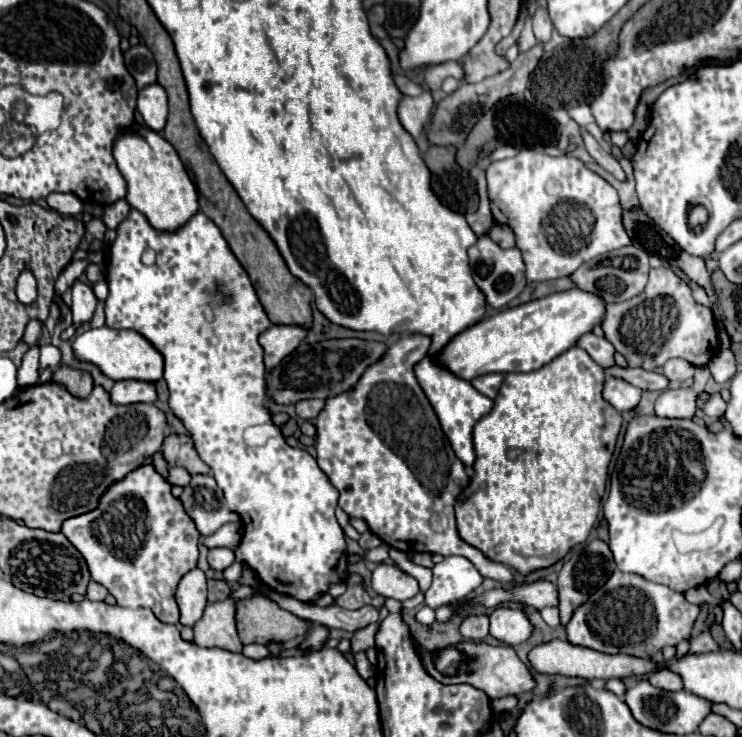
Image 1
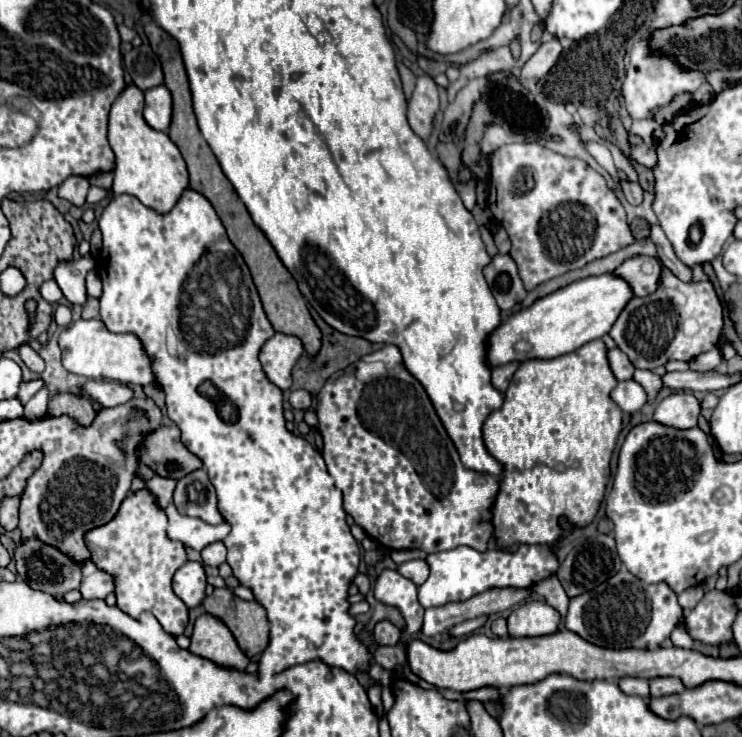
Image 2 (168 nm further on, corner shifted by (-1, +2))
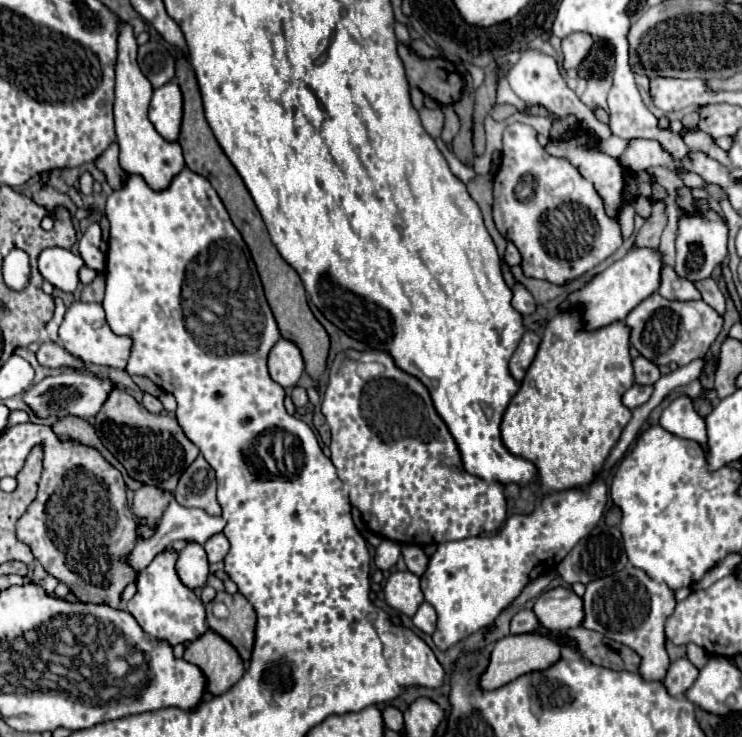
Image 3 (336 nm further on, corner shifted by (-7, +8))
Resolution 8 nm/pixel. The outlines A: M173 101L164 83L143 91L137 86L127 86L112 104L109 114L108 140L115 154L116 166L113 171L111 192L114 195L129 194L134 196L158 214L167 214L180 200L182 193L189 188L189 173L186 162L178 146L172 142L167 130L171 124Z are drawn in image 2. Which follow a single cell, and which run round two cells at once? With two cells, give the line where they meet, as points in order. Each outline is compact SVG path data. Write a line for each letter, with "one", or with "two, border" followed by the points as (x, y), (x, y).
A: two, border (143, 91), (143, 119), (154, 129), (166, 132)

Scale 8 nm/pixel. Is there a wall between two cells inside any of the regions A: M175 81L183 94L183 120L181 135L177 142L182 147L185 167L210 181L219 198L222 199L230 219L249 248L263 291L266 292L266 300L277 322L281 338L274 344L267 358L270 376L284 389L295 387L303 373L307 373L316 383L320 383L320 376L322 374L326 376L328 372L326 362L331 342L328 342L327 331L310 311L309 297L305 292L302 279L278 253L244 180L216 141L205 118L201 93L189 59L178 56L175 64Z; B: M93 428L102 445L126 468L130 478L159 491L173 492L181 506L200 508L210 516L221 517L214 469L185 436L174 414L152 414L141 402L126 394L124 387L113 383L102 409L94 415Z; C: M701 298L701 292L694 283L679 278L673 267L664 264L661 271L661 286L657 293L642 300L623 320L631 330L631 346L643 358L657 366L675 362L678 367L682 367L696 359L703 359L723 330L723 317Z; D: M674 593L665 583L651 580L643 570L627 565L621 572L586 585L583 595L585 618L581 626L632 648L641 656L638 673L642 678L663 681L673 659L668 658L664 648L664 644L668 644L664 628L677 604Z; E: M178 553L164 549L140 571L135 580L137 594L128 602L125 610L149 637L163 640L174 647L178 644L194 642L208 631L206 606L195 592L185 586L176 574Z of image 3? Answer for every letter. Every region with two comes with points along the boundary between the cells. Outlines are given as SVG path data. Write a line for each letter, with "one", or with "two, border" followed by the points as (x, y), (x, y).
A: two, border (281, 338), (289, 339), (297, 347), (305, 372)
B: two, border (199, 453), (179, 476), (174, 491)
C: two, border (656, 293), (671, 300), (700, 299)
D: one
E: one

